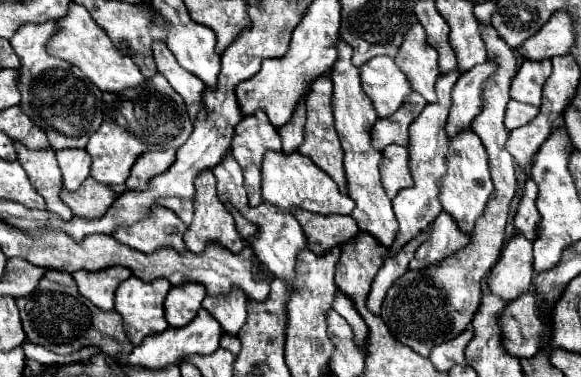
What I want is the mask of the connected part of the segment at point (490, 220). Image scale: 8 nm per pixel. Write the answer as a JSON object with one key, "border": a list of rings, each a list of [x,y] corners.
{"border":[[[479,22],[479,30],[487,48],[487,60],[497,62],[497,74],[485,82],[485,94],[481,104],[481,114],[477,114],[477,120],[473,120],[473,132],[481,138],[487,156],[489,156],[489,168],[491,168],[491,180],[493,180],[493,198],[489,198],[489,206],[485,206],[485,214],[481,216],[481,222],[477,222],[477,230],[473,230],[471,242],[461,248],[459,252],[447,256],[439,264],[427,266],[423,270],[407,270],[391,288],[383,302],[381,318],[389,326],[391,334],[411,346],[417,354],[429,356],[431,348],[443,340],[451,340],[457,334],[465,332],[469,322],[479,310],[481,304],[481,278],[493,268],[497,262],[503,242],[505,242],[505,224],[509,216],[509,204],[517,190],[515,180],[515,166],[513,156],[505,150],[507,142],[507,128],[503,126],[503,114],[505,106],[511,100],[509,86],[517,72],[517,58],[515,50],[511,50],[495,32],[493,26],[485,26]]]}

